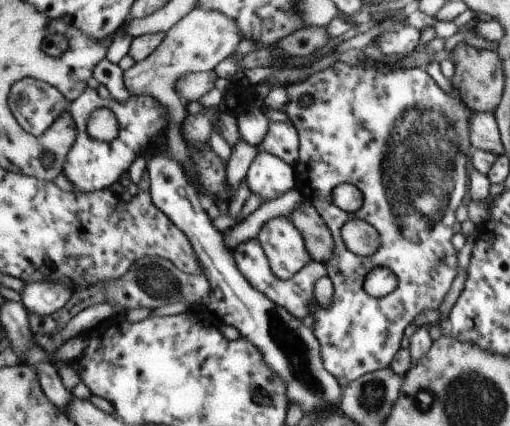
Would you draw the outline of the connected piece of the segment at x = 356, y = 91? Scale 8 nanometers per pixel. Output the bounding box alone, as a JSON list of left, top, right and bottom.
[281,59,472,387]

